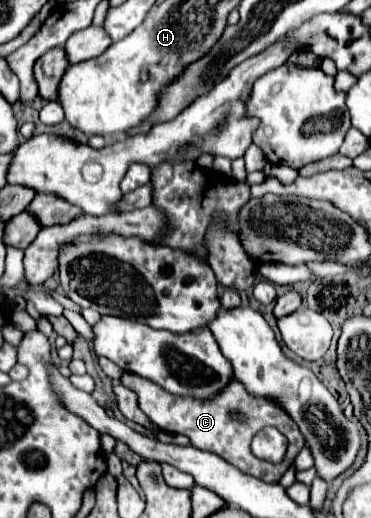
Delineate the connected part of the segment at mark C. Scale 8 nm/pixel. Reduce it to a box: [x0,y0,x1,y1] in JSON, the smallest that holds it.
[122,372,304,482]

